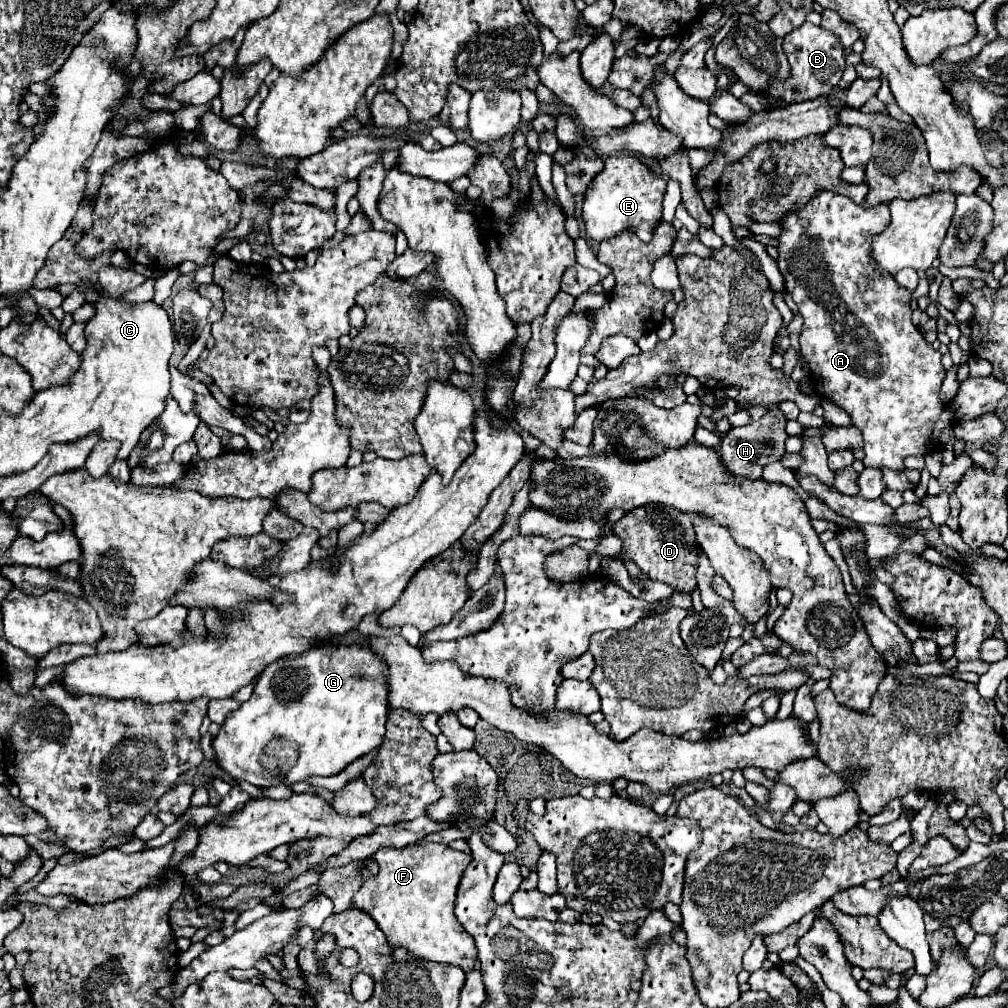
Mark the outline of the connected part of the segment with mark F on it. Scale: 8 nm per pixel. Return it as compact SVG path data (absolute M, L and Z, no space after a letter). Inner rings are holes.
M412 843L406 849L380 849L374 857L380 863L380 873L360 887L350 907L368 913L384 931L390 947L404 947L418 959L456 965L464 973L470 973L476 961L476 947L472 935L466 933L454 915L454 901L472 857L452 851L442 843Z

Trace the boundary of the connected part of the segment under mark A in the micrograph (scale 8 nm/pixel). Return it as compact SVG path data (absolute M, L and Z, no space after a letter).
M818 191L818 193L800 209L800 211L790 211L790 213L786 213L784 217L780 217L780 221L776 221L776 223L780 223L780 227L782 227L782 233L778 235L778 253L780 253L780 255L778 255L778 267L780 267L780 273L784 275L786 289L788 289L788 293L790 293L790 297L794 299L794 303L798 305L800 315L802 315L802 319L804 319L802 335L800 335L800 349L802 349L802 355L808 359L810 373L812 373L812 383L814 383L818 395L824 395L826 399L830 399L832 403L836 403L836 405L840 405L844 411L848 411L850 417L852 417L852 423L862 431L862 437L864 437L864 453L866 453L866 455L864 455L864 465L866 465L866 467L890 467L890 469L896 469L896 471L904 471L904 459L906 459L908 455L926 455L926 453L932 453L932 451L942 449L942 447L940 447L940 433L942 433L944 429L948 429L948 427L954 427L954 421L956 421L956 403L954 403L954 401L952 401L952 403L942 403L942 401L940 401L940 387L942 387L942 381L944 381L944 377L946 377L946 369L942 367L942 355L940 355L940 351L934 351L934 349L924 341L924 335L920 333L920 329L914 327L912 317L910 317L910 315L912 315L912 309L910 309L910 291L904 289L904 287L900 287L900 285L896 283L896 279L894 279L890 273L878 271L878 267L872 267L872 263L870 263L870 239L890 223L888 205L886 205L886 203L880 203L880 205L874 205L874 207L862 207L862 205L858 205L858 203L854 203L854 201L850 201L850 199L846 199L844 195L830 193L830 191Z

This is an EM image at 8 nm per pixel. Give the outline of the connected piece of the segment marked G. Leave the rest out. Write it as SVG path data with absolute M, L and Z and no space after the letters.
M350 645L350 647L310 647L306 649L304 653L298 653L298 655L288 655L288 657L282 657L278 659L276 663L270 663L260 675L258 675L258 681L254 685L254 693L252 697L242 703L240 709L232 711L228 715L228 719L224 721L220 733L212 739L212 747L214 747L214 753L216 753L216 763L222 771L226 771L232 779L240 779L240 781L248 781L252 785L258 785L258 787L272 787L272 785L278 785L278 783L284 783L284 785L294 785L298 781L306 781L308 777L314 777L314 775L320 775L320 777L330 777L330 775L338 775L342 769L346 769L352 761L356 761L358 757L366 755L368 751L372 751L374 747L380 747L382 745L382 739L384 739L384 733L386 733L386 721L388 721L388 681L386 681L386 665L368 649L368 647L358 647L358 645Z

